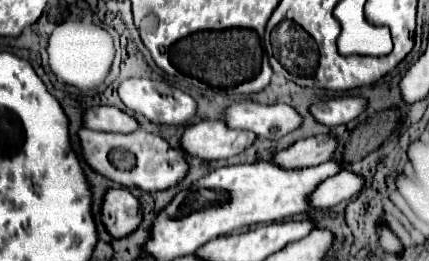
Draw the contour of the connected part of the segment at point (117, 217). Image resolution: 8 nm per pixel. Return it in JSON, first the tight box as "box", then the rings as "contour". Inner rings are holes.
{"box":[101,188,143,238],"contour":[[[111,188],[103,200],[101,220],[113,238],[125,238],[143,222],[141,202],[127,188]]]}

